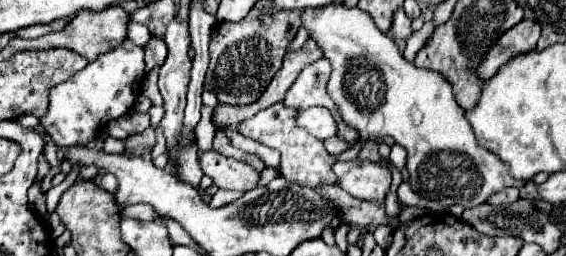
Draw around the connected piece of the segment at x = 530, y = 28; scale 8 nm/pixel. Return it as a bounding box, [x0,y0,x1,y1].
[476,19,540,81]

